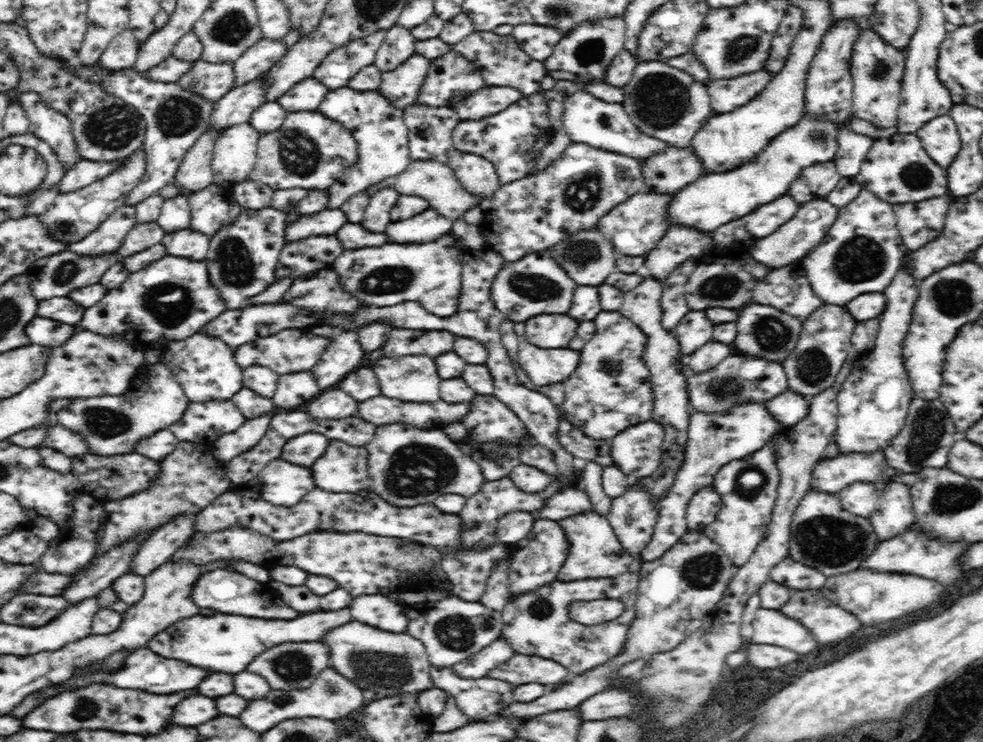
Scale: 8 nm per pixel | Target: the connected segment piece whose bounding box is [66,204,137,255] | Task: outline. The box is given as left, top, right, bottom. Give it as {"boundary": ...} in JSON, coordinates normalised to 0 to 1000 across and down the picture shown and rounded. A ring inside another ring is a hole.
{"boundary":[[[124,276],[119,280],[112,295],[100,303],[98,310],[91,313],[83,323],[71,327],[67,340],[80,344],[104,344],[118,340],[124,333],[128,317],[138,299],[138,282],[135,276]]]}

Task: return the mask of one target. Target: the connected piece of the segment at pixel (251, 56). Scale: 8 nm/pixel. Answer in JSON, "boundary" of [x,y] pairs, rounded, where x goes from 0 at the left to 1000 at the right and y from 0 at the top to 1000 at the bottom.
{"boundary":[[[264,53],[237,84],[238,116],[246,116],[271,98],[291,71],[291,58],[287,53]]]}

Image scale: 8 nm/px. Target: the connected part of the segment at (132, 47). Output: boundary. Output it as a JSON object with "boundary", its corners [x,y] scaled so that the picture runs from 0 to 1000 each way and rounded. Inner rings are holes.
{"boundary":[[[130,38],[114,51],[98,85],[104,96],[108,97],[108,101],[115,101],[116,97],[135,92],[139,82],[140,69],[139,49],[136,47],[134,39]]]}

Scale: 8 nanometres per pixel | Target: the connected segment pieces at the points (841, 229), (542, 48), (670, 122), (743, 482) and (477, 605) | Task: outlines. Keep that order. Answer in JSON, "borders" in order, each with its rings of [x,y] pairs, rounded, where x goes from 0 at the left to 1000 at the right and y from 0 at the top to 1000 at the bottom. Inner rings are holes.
{"borders":[[[[877,255],[871,270],[867,270],[865,275],[854,283],[848,305],[844,306],[837,326],[832,329],[832,340],[816,350],[816,356],[820,364],[822,380],[826,380],[826,388],[830,391],[830,399],[836,402],[840,410],[857,412],[879,395],[898,395],[899,388],[911,372],[924,340],[922,340],[921,326],[918,325],[916,311],[914,311],[908,275],[895,268],[884,256]]],[[[525,32],[520,47],[539,78],[549,84],[562,75],[562,67],[572,53],[572,46],[567,38],[548,35],[548,32]]],[[[649,82],[641,111],[633,117],[635,123],[635,147],[652,178],[665,186],[675,189],[681,197],[700,198],[710,175],[718,168],[720,160],[726,156],[722,139],[719,115],[706,106],[701,97],[688,92],[673,82]]],[[[784,593],[763,616],[744,620],[727,639],[724,655],[733,668],[734,685],[726,705],[720,706],[714,717],[734,737],[748,763],[754,764],[761,757],[776,726],[779,710],[784,702],[791,654],[792,633]]],[[[462,802],[448,811],[415,814],[413,819],[417,819],[417,830],[421,830],[421,841],[417,841],[413,853],[429,864],[438,898],[452,900],[466,895],[510,857],[510,825],[501,822],[488,811],[473,811]]]]}

